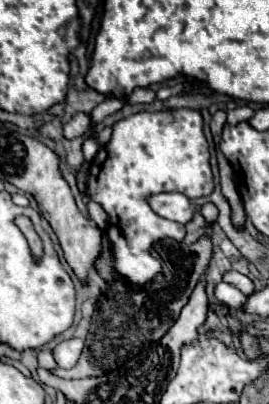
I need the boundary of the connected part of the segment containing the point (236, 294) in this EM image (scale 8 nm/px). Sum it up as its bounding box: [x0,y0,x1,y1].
[215,283,241,309]

